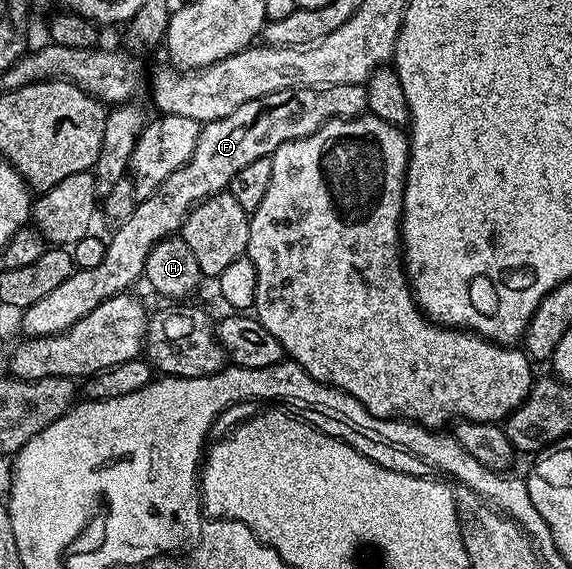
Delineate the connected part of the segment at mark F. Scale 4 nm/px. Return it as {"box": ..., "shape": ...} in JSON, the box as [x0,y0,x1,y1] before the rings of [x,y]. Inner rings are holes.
{"box":[21,83,367,339],"shape":[[[361,83],[332,85],[321,89],[297,86],[276,93],[268,93],[256,101],[248,101],[248,105],[240,105],[240,109],[236,109],[236,113],[228,113],[228,117],[224,117],[220,121],[205,124],[196,141],[196,149],[192,153],[190,162],[180,169],[176,169],[176,173],[172,173],[172,177],[168,177],[168,181],[164,181],[160,185],[160,189],[156,189],[156,193],[141,200],[138,208],[132,213],[132,217],[128,217],[128,221],[113,228],[112,234],[114,236],[109,236],[104,261],[100,261],[100,265],[92,265],[92,269],[75,270],[74,274],[68,277],[68,281],[64,281],[64,285],[52,289],[52,293],[48,293],[48,297],[40,297],[40,301],[36,301],[36,305],[27,307],[21,312],[23,331],[21,334],[32,339],[45,335],[58,335],[61,331],[67,331],[69,327],[76,325],[76,321],[88,317],[88,313],[92,313],[92,309],[96,309],[96,305],[100,305],[113,295],[129,292],[130,286],[137,279],[143,278],[148,253],[152,248],[162,239],[177,236],[182,230],[184,221],[190,216],[191,209],[198,206],[199,203],[203,203],[204,200],[211,199],[213,195],[223,194],[229,188],[232,177],[236,177],[236,173],[240,173],[240,169],[244,169],[244,165],[265,155],[273,155],[276,148],[288,141],[296,141],[316,133],[316,129],[323,127],[329,119],[355,119],[358,115],[365,114],[367,114],[366,89]]]}

